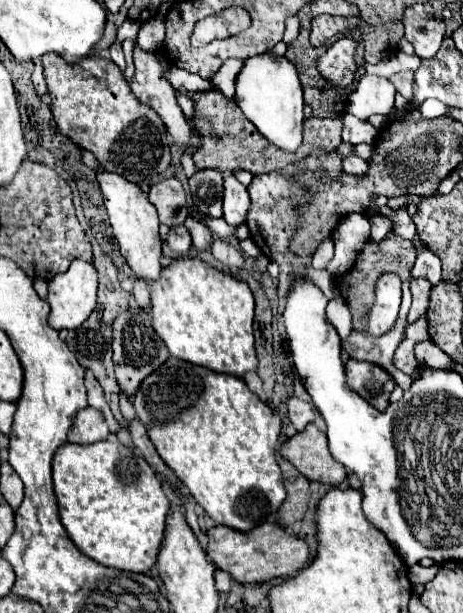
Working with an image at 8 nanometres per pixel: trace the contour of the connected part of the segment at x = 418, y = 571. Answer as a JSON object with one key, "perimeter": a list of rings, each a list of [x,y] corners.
{"perimeter":[[[435,562],[431,567],[423,567],[420,564],[415,564],[408,568],[408,578],[411,582],[412,587],[418,584],[426,584],[434,578],[438,571],[440,564]]]}

